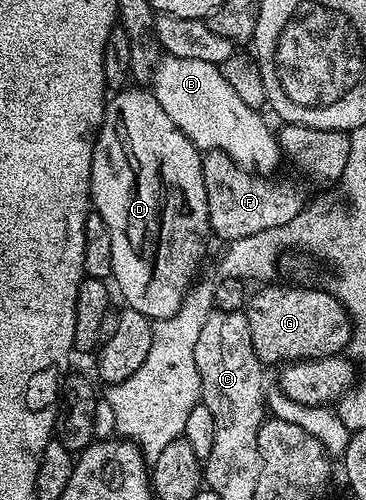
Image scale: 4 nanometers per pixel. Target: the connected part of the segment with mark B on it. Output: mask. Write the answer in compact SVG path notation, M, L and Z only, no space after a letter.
M163 56L154 69L152 92L155 101L164 107L168 119L200 151L215 149L228 155L242 169L266 171L274 169L284 154L278 145L275 130L259 110L248 107L240 95L232 91L228 79L224 79L221 68L200 59L176 59Z

